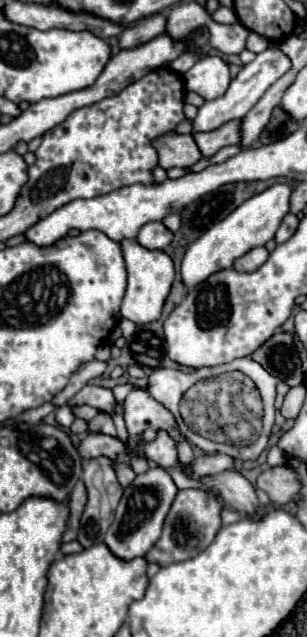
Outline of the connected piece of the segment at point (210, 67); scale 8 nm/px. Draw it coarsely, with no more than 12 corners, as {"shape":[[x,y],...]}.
{"shape":[[201,57],[183,73],[185,89],[207,101],[229,87],[229,67]]}

